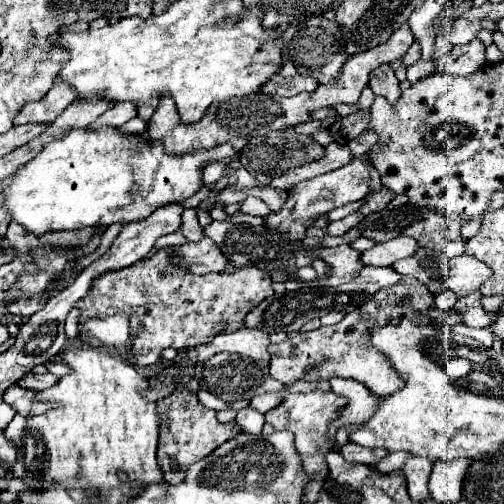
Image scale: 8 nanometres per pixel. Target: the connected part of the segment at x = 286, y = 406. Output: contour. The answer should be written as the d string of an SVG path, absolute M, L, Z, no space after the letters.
M310 391L310 393L286 393L286 397L282 399L282 403L274 409L270 409L264 417L266 423L274 425L276 431L292 431L294 433L294 447L302 459L302 469L304 473L310 477L310 483L306 483L304 493L302 493L302 501L316 501L316 495L326 479L328 467L324 463L324 471L322 471L322 437L324 437L324 455L330 451L330 443L326 439L326 423L336 417L336 413L346 405L344 397L334 395L332 391Z

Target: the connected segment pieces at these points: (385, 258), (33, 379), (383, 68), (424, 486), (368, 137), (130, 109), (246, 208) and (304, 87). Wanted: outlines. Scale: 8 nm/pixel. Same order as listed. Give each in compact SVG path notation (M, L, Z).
M394 237L390 241L376 243L372 249L360 255L360 261L372 267L390 267L394 261L410 257L416 249L418 243L412 241L412 237Z
M44 373L44 375L26 375L26 377L22 377L18 383L22 385L22 387L26 387L26 389L34 389L34 391L42 391L42 389L46 389L46 387L50 387L52 383L56 383L58 381L58 377L56 375L50 375L50 373Z
M380 65L370 73L370 89L374 91L374 95L382 95L386 97L390 103L396 103L400 99L400 87L398 87L398 79L394 77L394 71L390 65Z
M410 457L406 461L404 475L406 475L408 495L412 497L412 501L422 503L424 497L430 499L430 491L428 491L430 471L432 471L432 461L426 457Z
M364 131L356 141L350 141L348 143L348 147L350 147L350 151L352 151L352 155L354 155L354 159L360 159L362 155L366 155L368 151L370 151L370 147L376 143L376 135L374 133L370 133L370 131Z
M130 103L112 105L94 123L90 123L88 127L84 127L84 131L98 131L102 127L120 127L120 125L124 125L132 117L136 117L136 107L134 105L130 105Z
M248 197L238 203L238 211L246 215L258 215L258 217L268 217L268 205L258 199L258 197Z
M286 61L274 75L272 79L262 85L262 93L274 93L274 95L284 95L284 97L292 97L298 95L302 91L312 93L318 87L318 81L314 77L304 77L298 73L298 69Z

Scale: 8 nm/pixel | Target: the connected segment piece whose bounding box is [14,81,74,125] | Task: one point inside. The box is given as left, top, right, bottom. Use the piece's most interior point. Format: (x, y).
(43, 112)

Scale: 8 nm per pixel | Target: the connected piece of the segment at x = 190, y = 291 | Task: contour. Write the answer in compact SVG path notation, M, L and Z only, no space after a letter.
M156 251L150 259L138 261L126 269L114 271L114 273L104 273L102 277L94 279L94 285L90 289L90 293L78 303L78 307L82 309L82 317L80 321L86 321L90 317L96 315L114 315L120 311L126 311L130 315L130 337L132 337L132 351L130 351L130 363L136 365L152 365L160 359L162 349L174 347L176 351L182 351L186 347L194 347L194 345L204 345L210 343L218 333L214 331L214 327L218 323L226 323L226 327L220 333L232 333L234 329L240 329L244 325L244 317L266 297L274 295L272 289L272 281L270 275L256 269L254 265L246 265L234 273L208 273L208 275L192 275L186 273L174 265L168 263L170 251Z

